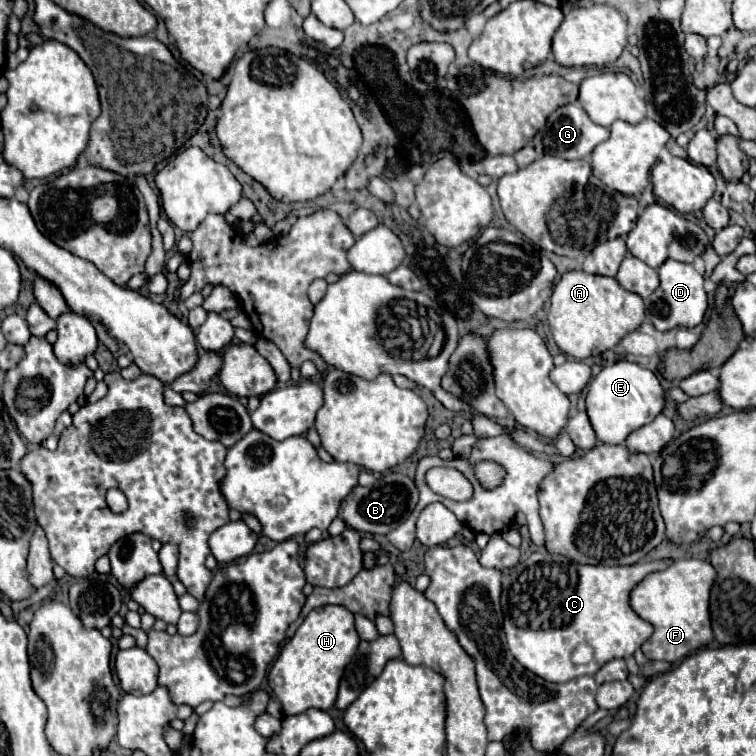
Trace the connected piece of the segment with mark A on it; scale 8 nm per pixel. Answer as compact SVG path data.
M582 269L566 271L554 287L548 323L556 345L574 359L586 359L612 349L626 333L636 331L644 319L644 301L626 291L614 277L592 275Z

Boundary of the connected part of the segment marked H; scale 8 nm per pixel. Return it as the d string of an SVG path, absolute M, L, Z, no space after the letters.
M326 605L308 613L292 639L284 645L268 673L268 685L282 703L286 715L304 713L310 707L328 711L336 703L338 683L344 667L350 663L358 647L354 615L342 605Z

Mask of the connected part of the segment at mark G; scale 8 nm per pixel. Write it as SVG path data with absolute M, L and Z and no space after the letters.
M578 103L558 107L548 117L542 131L544 153L554 153L562 159L590 157L594 147L608 137L610 131L602 125L596 125Z

